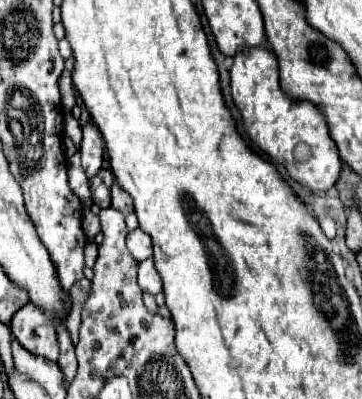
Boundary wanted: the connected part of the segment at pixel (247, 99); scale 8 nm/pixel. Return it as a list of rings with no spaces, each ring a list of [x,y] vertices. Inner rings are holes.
[[[265,47],[245,49],[235,55],[231,67],[231,97],[241,113],[243,131],[271,159],[283,159],[287,173],[309,187],[313,193],[327,193],[339,179],[341,159],[337,145],[329,135],[329,127],[319,109],[307,101],[287,97],[279,87],[279,71],[275,55]],[[299,147],[309,147],[309,155],[299,161]]]

